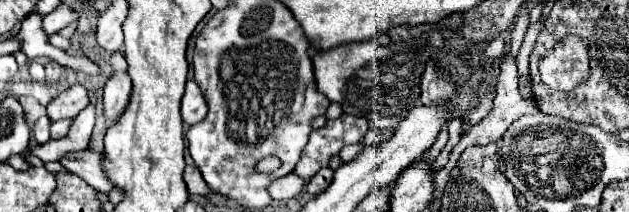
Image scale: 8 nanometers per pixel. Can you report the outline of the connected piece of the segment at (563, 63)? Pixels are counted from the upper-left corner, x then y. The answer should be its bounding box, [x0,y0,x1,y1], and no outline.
[539,36,589,90]

